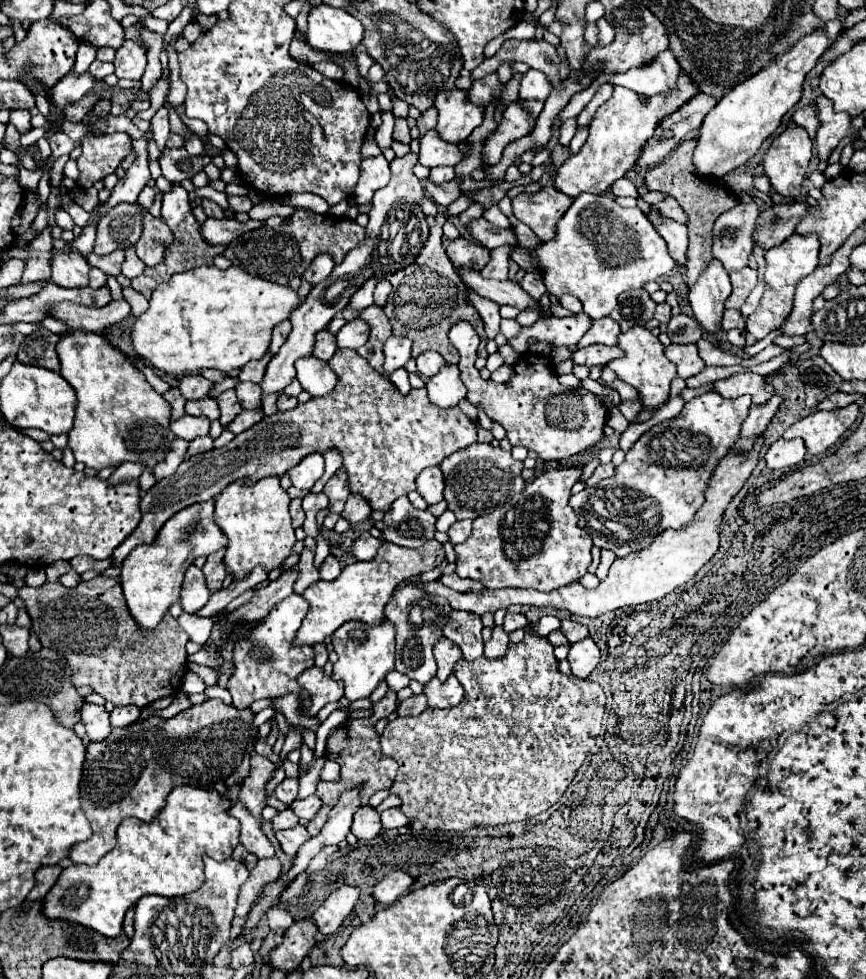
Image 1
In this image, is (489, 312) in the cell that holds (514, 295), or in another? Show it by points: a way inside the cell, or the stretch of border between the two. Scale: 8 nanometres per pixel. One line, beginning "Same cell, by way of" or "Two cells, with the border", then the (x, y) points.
Two cells, with the border (469, 289), (475, 291), (475, 293), (478, 296), (490, 299), (491, 301), (495, 301), (495, 303), (498, 303), (500, 306)

